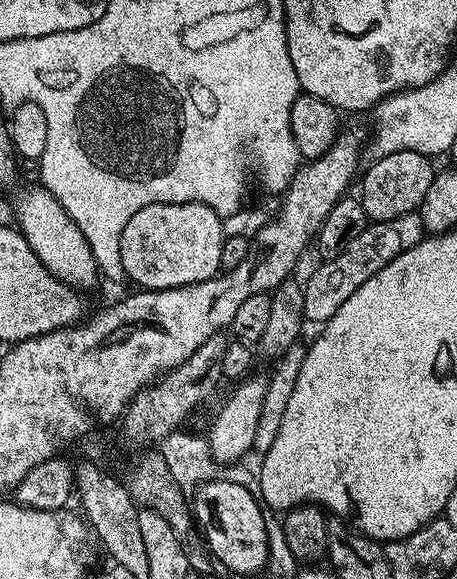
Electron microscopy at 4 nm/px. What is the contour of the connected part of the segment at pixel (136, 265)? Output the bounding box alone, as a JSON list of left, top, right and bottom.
[119,202,225,290]

